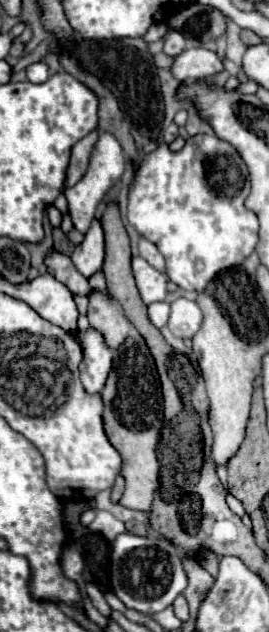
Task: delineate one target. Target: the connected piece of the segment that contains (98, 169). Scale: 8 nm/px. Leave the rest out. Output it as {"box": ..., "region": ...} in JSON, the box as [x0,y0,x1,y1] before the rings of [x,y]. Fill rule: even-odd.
{"box":[65,132,125,232],"region":[[[99,132],[99,138],[93,146],[93,152],[91,152],[91,160],[89,160],[89,168],[87,168],[87,174],[71,188],[65,188],[65,198],[69,202],[69,216],[73,220],[73,226],[79,230],[79,232],[87,232],[89,226],[91,226],[91,220],[95,216],[95,208],[97,204],[101,202],[101,198],[105,196],[105,192],[121,178],[123,174],[123,168],[125,168],[125,154],[123,154],[123,148],[121,144],[115,140],[113,134],[109,132]]]}

